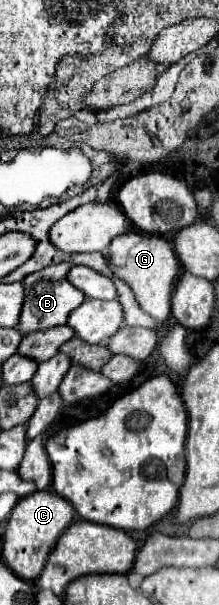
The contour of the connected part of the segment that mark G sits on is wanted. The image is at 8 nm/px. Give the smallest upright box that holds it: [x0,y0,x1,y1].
[107,232,181,322]

